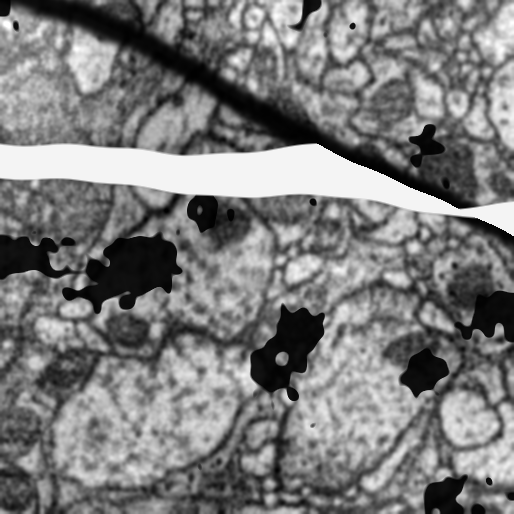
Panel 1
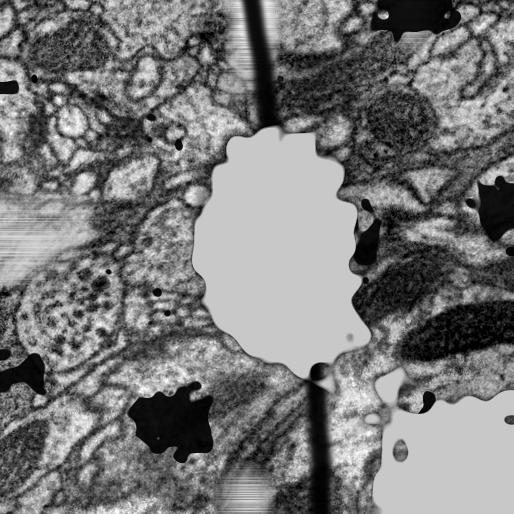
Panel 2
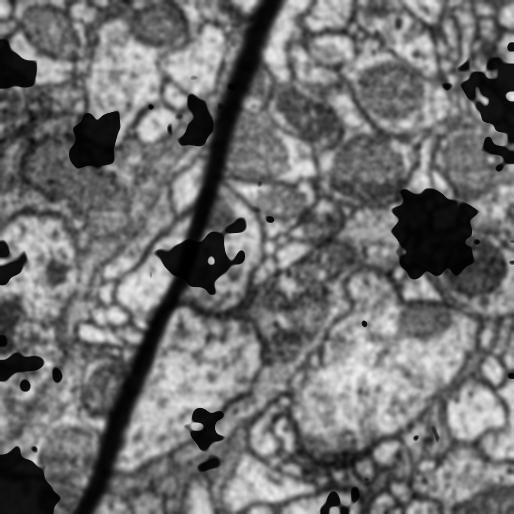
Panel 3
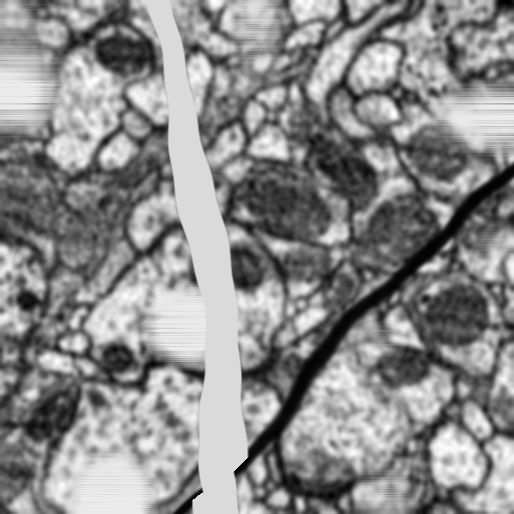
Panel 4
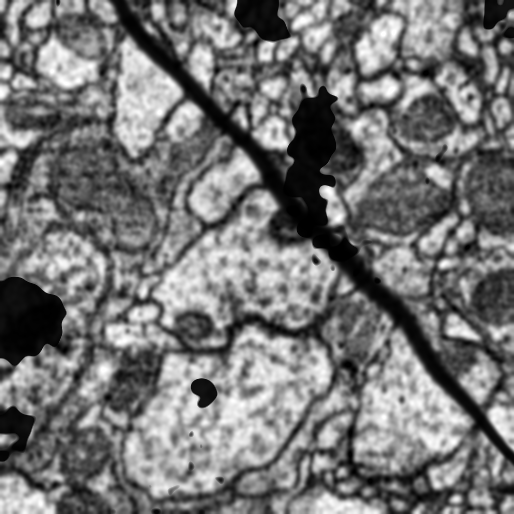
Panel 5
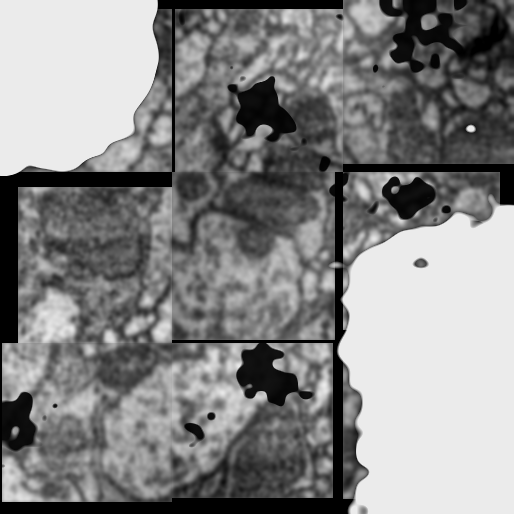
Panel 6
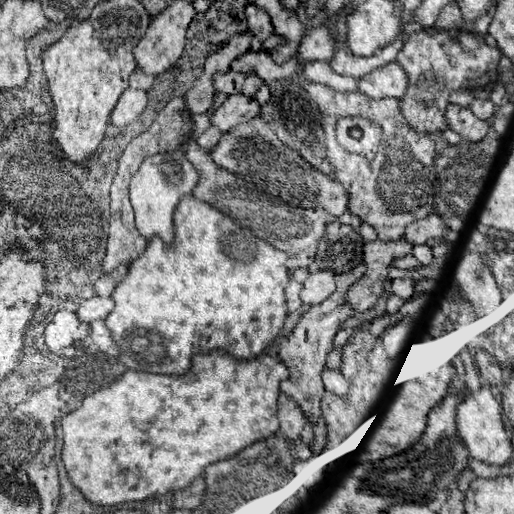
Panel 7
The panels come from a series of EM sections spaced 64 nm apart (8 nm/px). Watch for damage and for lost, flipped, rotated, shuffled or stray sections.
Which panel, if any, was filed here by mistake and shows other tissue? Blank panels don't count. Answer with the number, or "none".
2

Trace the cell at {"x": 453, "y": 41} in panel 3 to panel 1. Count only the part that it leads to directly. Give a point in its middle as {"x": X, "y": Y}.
{"x": 425, "y": 34}

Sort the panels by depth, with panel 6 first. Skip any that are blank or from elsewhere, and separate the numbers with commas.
6, 7, 1, 5, 4, 3

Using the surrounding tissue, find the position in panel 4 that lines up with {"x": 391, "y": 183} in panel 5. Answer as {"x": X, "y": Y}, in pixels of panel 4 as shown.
{"x": 399, "y": 208}

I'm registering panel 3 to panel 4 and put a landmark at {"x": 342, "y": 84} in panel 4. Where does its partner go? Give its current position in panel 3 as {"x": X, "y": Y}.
{"x": 301, "y": 24}

